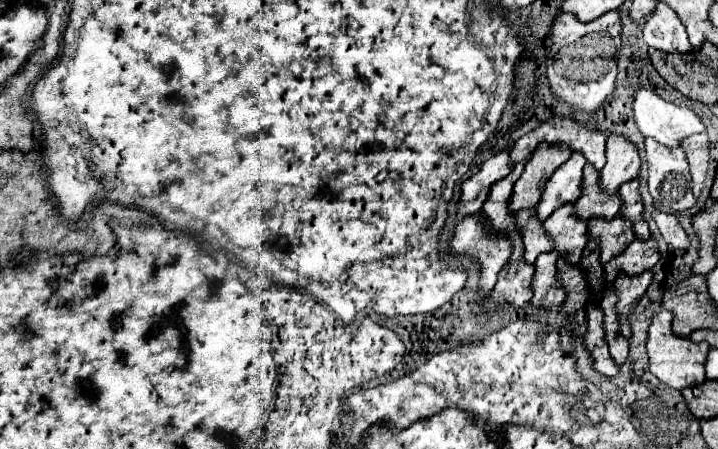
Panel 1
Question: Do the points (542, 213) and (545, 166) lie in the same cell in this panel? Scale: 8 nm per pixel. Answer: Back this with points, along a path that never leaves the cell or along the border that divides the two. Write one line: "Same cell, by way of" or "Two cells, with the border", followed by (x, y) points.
Two cells, with the border (536, 208), (537, 203), (541, 200), (547, 181), (571, 157), (572, 152)

